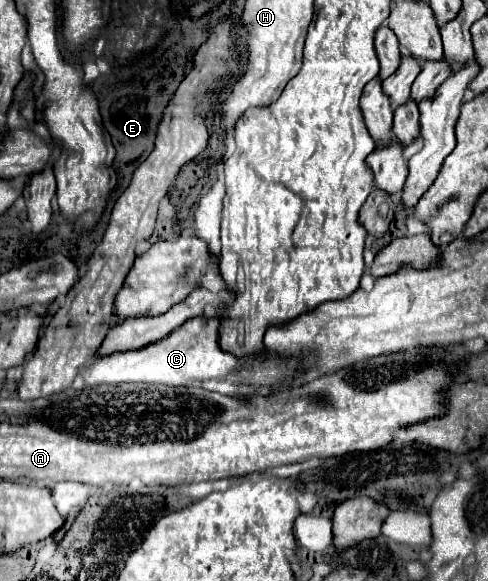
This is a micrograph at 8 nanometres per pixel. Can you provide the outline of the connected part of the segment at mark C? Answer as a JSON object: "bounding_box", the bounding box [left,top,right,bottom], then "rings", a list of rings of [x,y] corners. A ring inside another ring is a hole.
{"bounding_box":[81,317,239,387],"rings":[[[201,317],[189,319],[169,337],[151,343],[139,351],[113,353],[103,359],[95,359],[89,369],[81,371],[89,387],[95,385],[119,385],[119,383],[159,383],[159,385],[187,385],[189,381],[225,379],[231,371],[239,367],[239,361],[231,353],[219,349],[219,319],[209,319],[203,325]]]}

